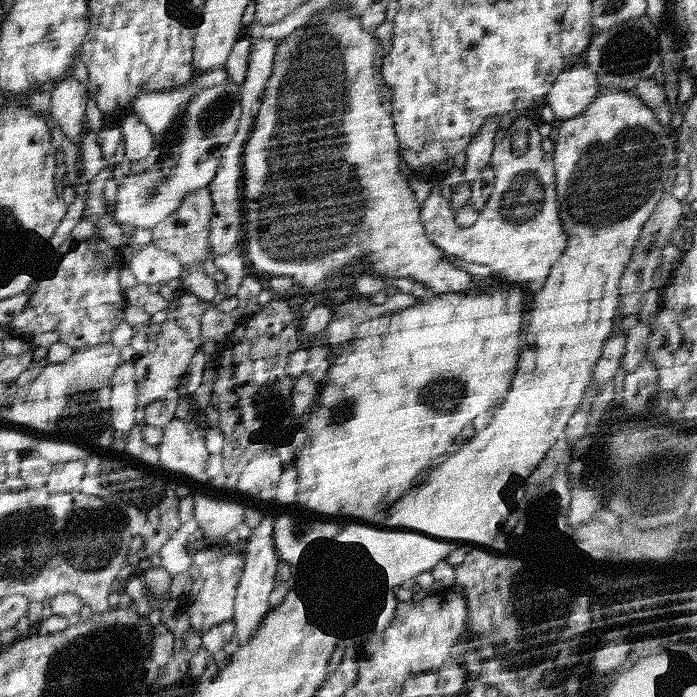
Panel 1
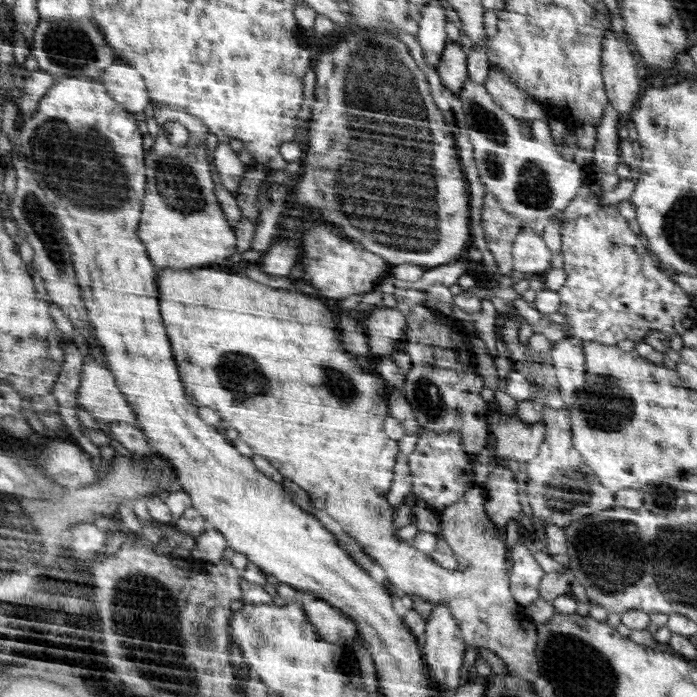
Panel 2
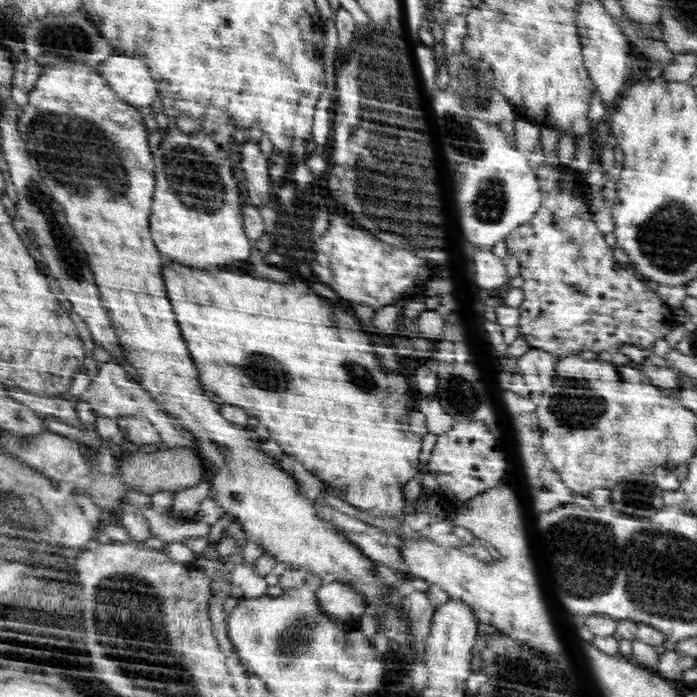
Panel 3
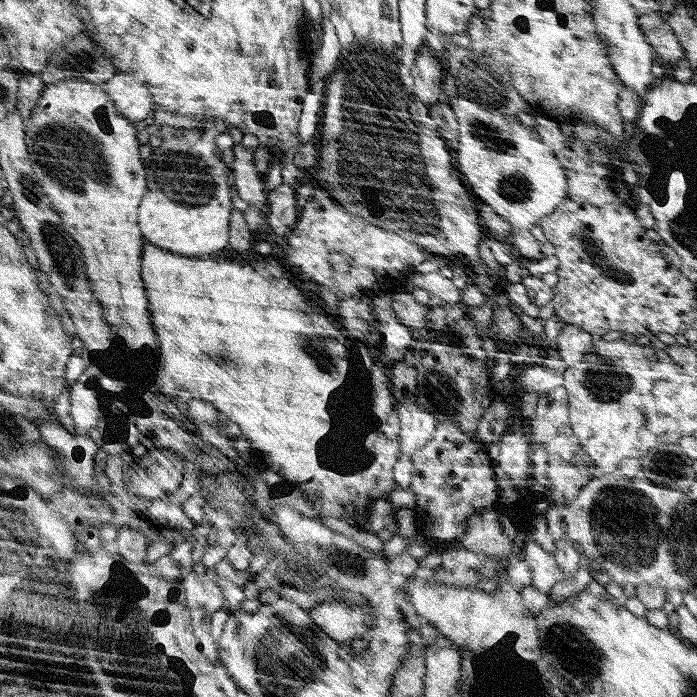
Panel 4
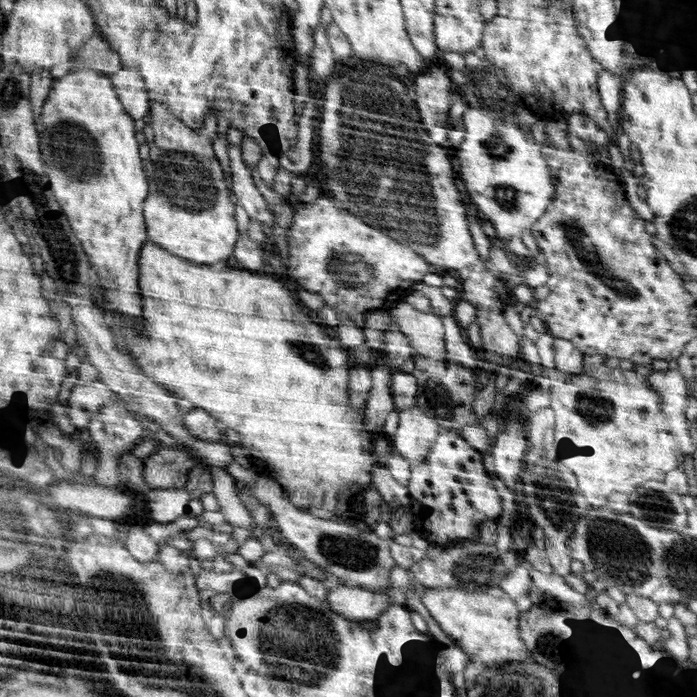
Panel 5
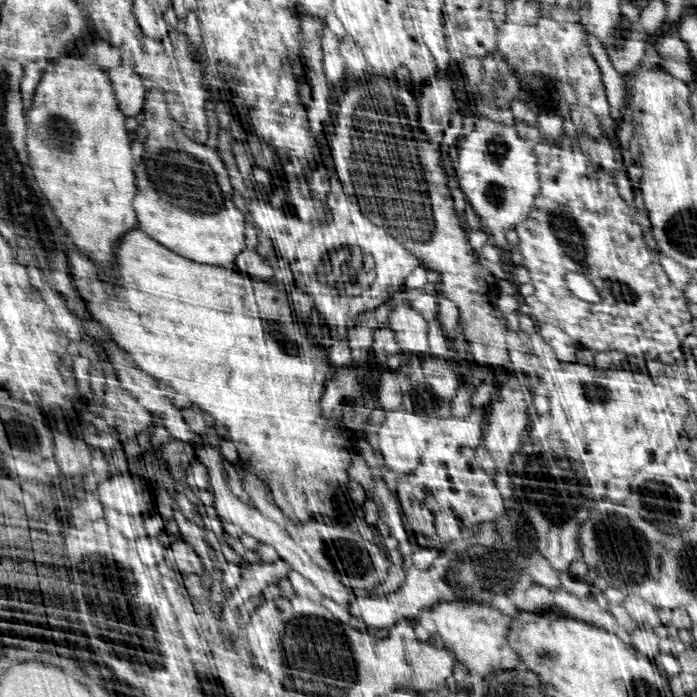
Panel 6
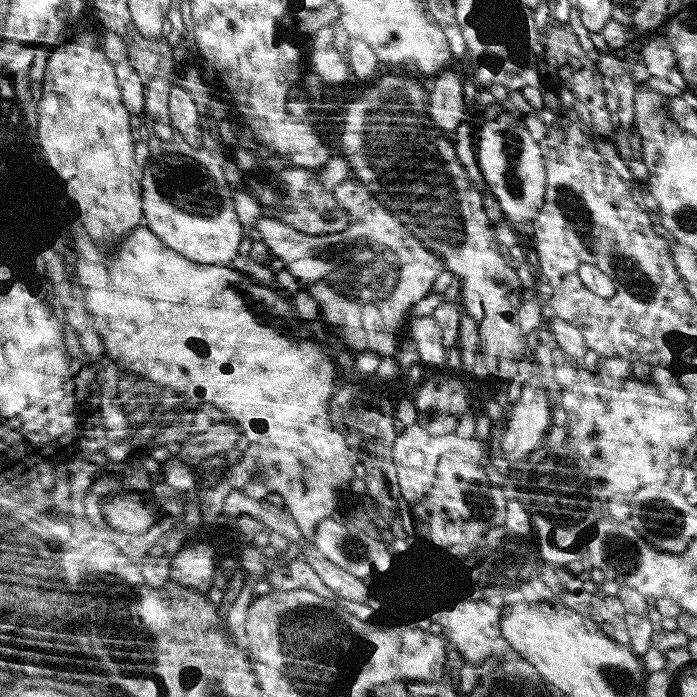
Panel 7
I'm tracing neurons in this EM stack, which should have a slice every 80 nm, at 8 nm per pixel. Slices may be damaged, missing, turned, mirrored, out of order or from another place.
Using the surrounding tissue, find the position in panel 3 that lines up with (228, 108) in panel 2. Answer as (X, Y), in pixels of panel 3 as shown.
(252, 97)

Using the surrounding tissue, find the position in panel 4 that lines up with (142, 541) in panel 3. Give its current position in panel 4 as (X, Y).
(133, 553)

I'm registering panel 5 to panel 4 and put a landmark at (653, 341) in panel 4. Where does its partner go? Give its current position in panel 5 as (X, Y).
(644, 364)

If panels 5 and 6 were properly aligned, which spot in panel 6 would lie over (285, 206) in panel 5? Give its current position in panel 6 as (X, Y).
(292, 212)

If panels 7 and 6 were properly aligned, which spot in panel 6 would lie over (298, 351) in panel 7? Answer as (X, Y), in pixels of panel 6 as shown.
(286, 356)

